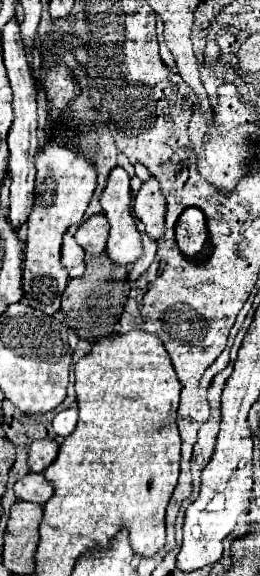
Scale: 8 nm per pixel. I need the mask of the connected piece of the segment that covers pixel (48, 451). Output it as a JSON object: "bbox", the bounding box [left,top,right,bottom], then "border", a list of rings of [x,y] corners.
{"bbox":[28,439,58,473],"border":[[[40,439],[40,441],[34,441],[32,447],[30,447],[30,457],[28,457],[28,463],[30,463],[30,471],[34,473],[42,473],[58,455],[58,443],[54,439]]]}

